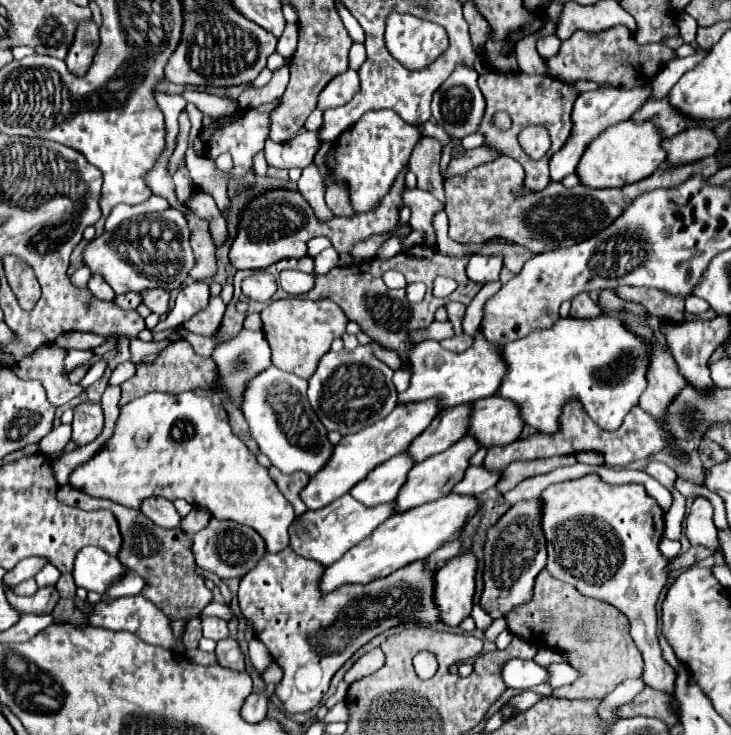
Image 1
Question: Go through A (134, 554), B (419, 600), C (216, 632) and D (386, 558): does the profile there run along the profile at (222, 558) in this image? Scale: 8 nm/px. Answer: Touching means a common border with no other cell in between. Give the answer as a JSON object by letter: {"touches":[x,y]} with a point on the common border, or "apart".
{"A":{"touches":[192,552]},"B":{"touches":[254,566]},"C":"apart","D":"apart"}

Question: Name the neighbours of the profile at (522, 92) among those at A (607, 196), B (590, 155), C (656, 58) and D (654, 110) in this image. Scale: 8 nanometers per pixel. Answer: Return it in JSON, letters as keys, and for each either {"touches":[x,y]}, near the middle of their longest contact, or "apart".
{"A":{"touches":[523,175]},"B":"apart","C":{"touches":[558,79]},"D":"apart"}

